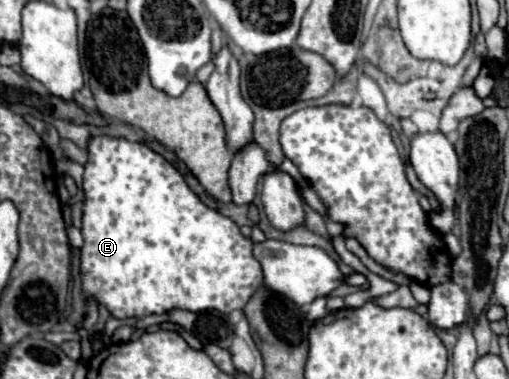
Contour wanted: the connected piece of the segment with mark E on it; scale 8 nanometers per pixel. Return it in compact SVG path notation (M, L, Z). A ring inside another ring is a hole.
M95 137L87 145L89 161L85 163L83 173L83 189L85 189L85 207L83 207L83 247L81 247L81 271L83 271L83 293L87 297L93 297L95 301L103 303L113 317L125 319L125 317L143 317L151 313L167 313L171 309L187 309L187 311L207 311L217 309L221 313L231 313L235 309L243 309L249 297L263 285L263 271L261 263L251 253L251 239L243 239L239 233L239 227L229 219L223 217L219 211L209 209L199 201L199 197L189 189L183 175L159 153L151 151L147 145L137 141L125 141L125 139L113 139L113 137Z

